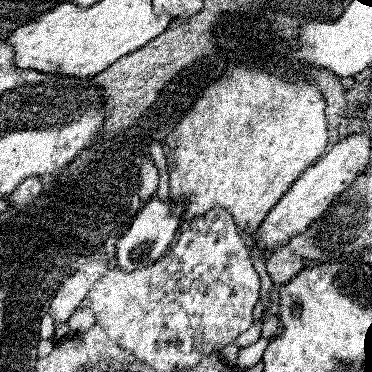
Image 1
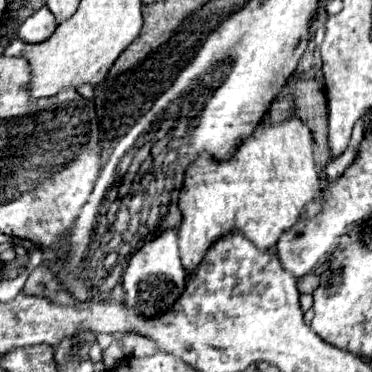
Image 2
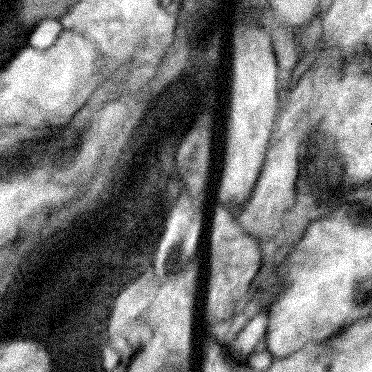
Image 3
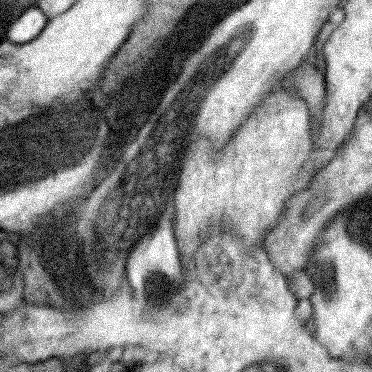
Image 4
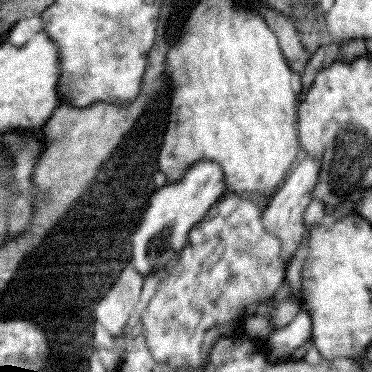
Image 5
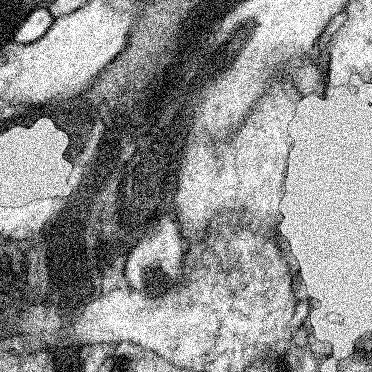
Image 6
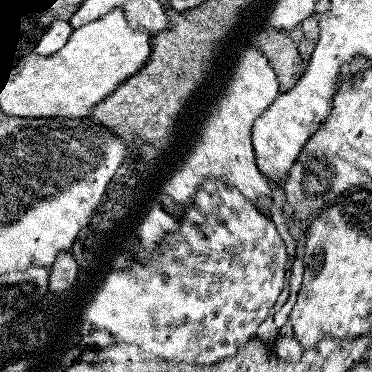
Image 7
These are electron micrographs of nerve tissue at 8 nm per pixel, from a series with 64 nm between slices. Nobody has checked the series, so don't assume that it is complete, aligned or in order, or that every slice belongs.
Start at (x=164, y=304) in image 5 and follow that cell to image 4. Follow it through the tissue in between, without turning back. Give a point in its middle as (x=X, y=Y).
(x=234, y=309)

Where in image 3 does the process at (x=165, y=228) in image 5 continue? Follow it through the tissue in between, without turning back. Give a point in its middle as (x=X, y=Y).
(x=187, y=224)

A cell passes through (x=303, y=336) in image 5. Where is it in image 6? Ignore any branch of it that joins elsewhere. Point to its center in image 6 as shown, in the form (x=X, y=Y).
(x=300, y=314)

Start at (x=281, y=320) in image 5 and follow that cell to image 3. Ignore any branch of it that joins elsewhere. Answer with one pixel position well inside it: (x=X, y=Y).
(x=257, y=305)

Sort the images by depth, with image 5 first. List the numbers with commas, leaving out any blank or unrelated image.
5, 3, 1, 7, 6, 4, 2

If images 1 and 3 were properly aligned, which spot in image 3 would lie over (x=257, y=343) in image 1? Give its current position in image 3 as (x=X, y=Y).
(x=254, y=319)

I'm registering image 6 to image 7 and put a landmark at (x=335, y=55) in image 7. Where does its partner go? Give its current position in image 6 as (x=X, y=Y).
(x=349, y=68)

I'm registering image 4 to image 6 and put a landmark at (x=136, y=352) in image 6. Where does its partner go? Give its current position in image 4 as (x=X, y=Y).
(x=141, y=356)

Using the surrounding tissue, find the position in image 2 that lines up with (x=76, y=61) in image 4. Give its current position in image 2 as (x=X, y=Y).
(x=77, y=66)

